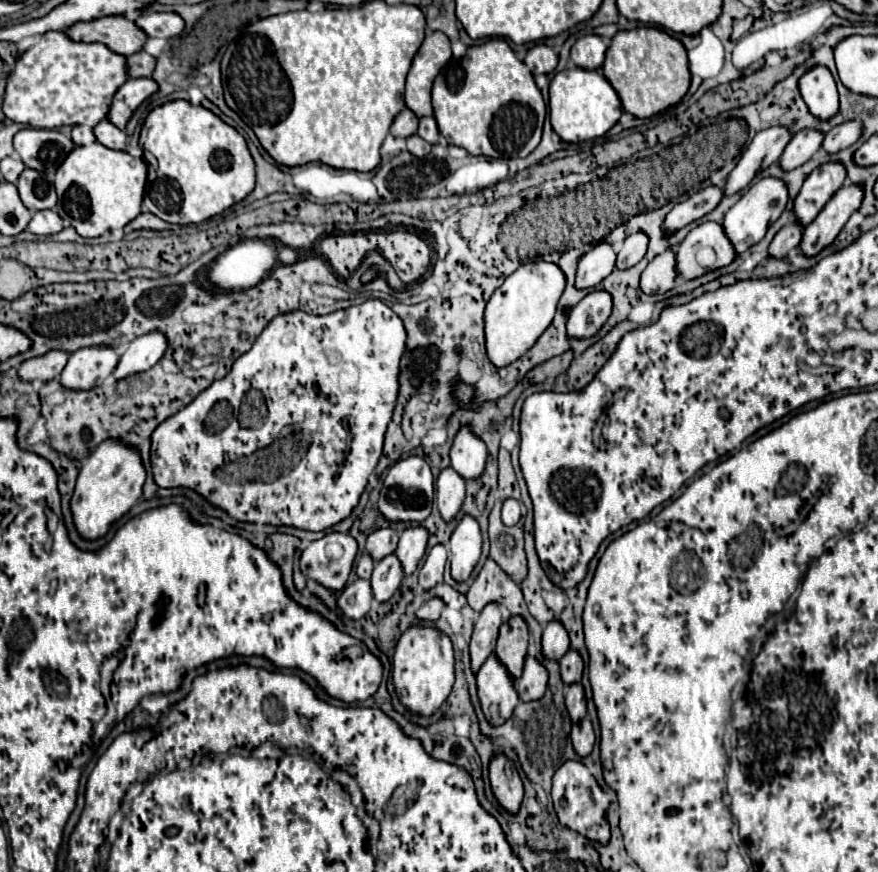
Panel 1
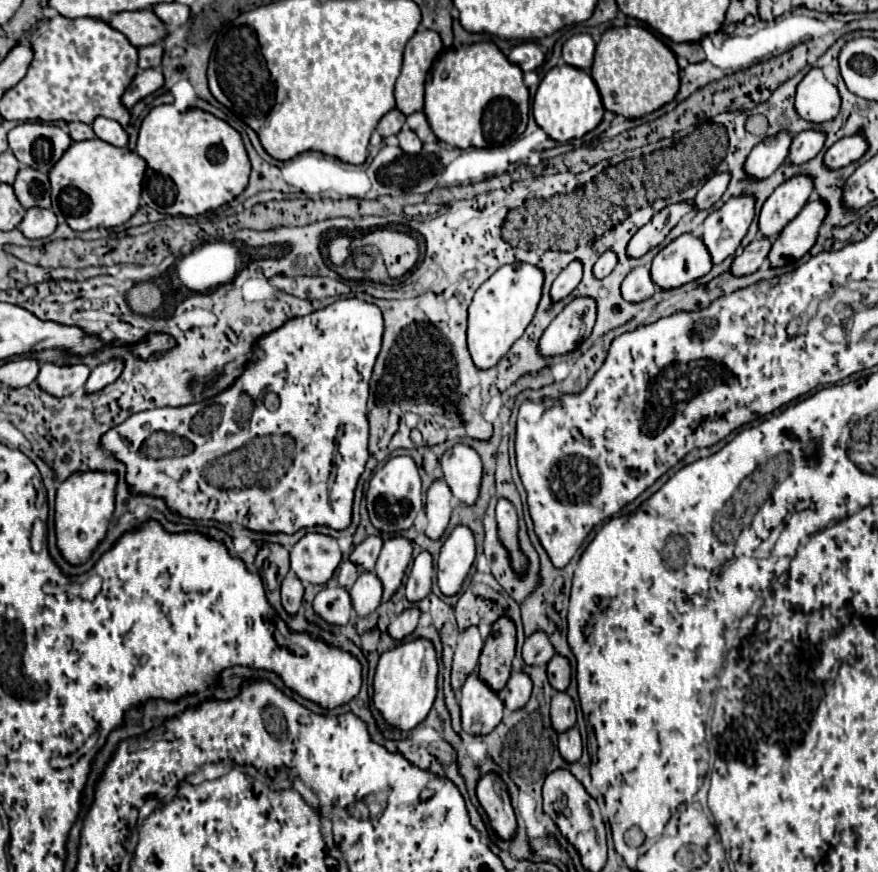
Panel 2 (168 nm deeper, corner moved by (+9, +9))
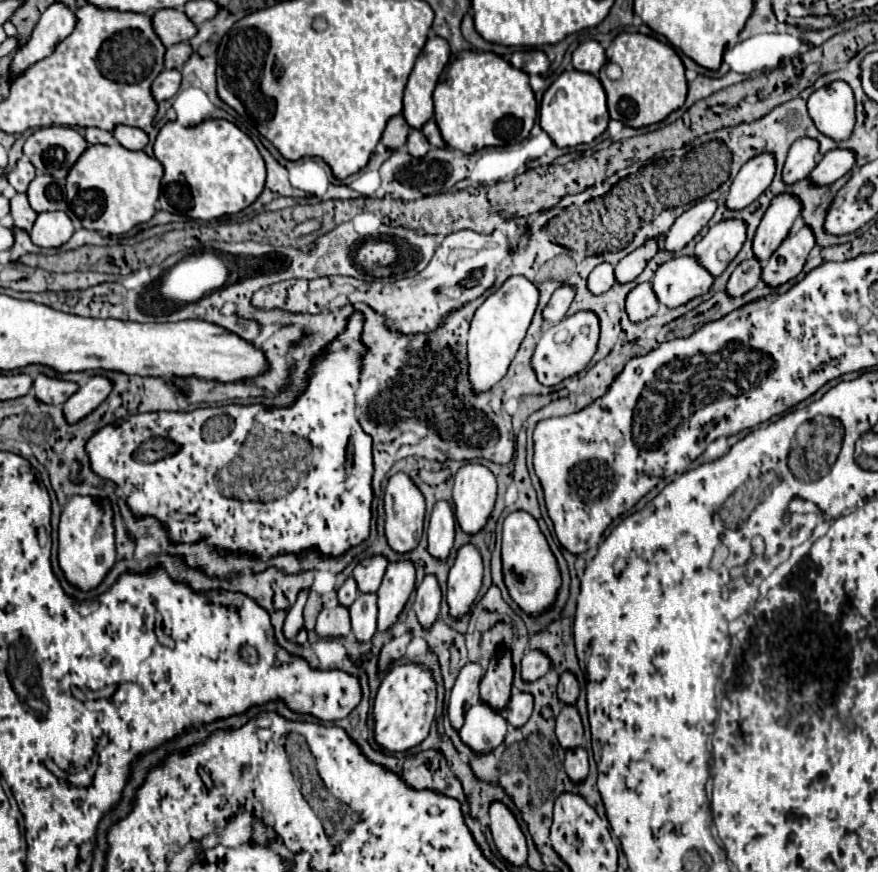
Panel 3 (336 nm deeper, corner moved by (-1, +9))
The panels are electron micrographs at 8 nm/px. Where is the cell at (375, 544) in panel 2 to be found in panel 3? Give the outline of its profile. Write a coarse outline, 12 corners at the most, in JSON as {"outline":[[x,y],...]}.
{"outline":[[382,556],[362,560],[352,574],[358,590],[374,594],[388,562]]}

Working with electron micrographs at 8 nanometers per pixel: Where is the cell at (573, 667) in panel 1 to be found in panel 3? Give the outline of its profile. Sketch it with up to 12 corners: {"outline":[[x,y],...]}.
{"outline":[[574,674],[560,676],[558,698],[576,704],[578,682]]}

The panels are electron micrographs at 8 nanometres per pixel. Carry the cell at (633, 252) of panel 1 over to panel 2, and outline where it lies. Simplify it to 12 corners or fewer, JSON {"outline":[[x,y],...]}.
{"outline":[[604,252],[594,264],[596,278],[608,276],[614,270],[618,256]]}

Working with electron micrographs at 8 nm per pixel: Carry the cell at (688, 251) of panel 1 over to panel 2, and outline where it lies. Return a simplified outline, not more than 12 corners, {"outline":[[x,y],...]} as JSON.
{"outline":[[682,234],[654,256],[650,274],[670,290],[708,274],[704,240]]}

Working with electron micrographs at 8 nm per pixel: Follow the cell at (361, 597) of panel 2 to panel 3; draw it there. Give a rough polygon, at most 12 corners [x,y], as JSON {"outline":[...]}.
{"outline":[[360,594],[350,606],[358,642],[376,634],[376,594]]}

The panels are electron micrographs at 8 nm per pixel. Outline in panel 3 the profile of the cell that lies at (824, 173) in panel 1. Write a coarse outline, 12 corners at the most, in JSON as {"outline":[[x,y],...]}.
{"outline":[[792,194],[774,198],[752,240],[762,264],[788,236],[802,206]]}

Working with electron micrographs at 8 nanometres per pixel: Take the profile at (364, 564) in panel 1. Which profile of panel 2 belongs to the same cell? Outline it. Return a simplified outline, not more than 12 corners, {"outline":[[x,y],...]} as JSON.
{"outline":[[350,560],[340,564],[340,586],[352,588],[360,574],[360,568]]}

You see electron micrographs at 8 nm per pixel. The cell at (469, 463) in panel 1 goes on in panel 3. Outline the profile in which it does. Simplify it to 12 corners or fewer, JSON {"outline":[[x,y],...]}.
{"outline":[[466,464],[454,482],[460,528],[478,534],[496,502],[496,478]]}

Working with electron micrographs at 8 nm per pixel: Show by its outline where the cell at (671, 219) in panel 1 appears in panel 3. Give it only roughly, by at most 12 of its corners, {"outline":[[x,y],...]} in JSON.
{"outline":[[658,240],[630,252],[614,266],[618,284],[632,282],[658,252]]}

